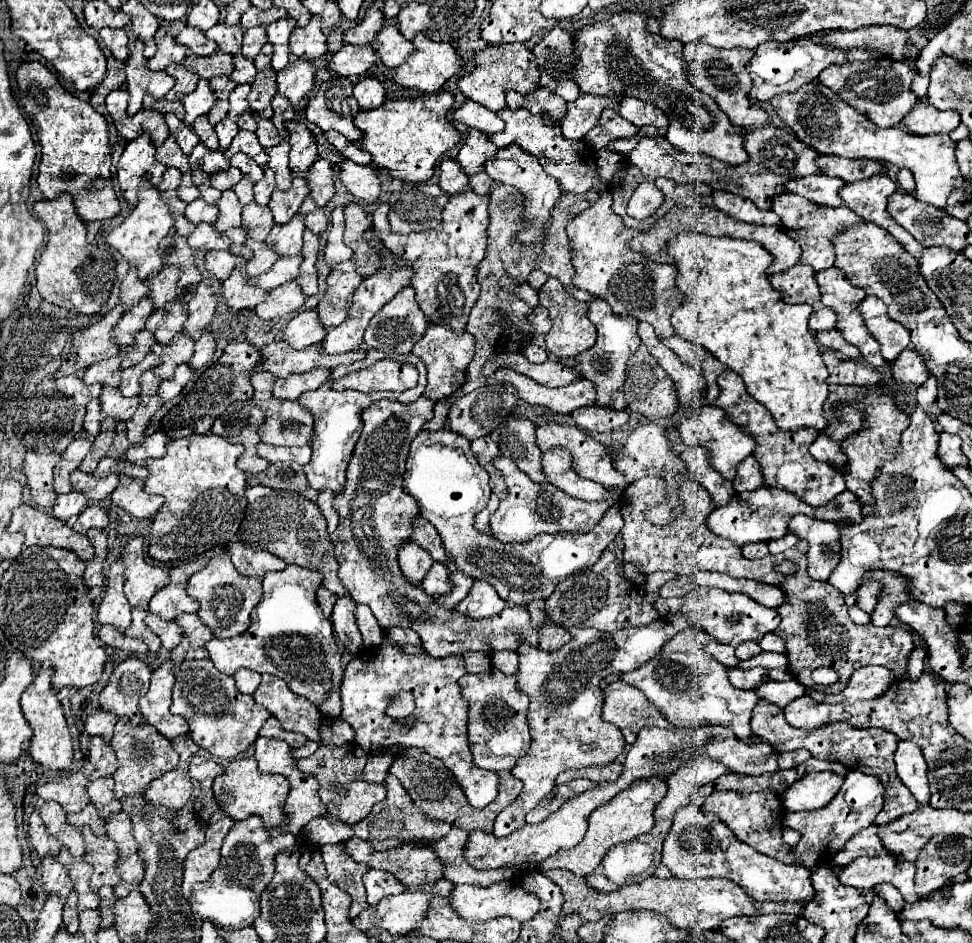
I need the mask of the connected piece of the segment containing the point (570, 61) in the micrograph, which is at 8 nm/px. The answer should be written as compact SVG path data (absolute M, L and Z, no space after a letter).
M554 27L534 45L532 51L540 67L540 85L548 87L566 101L574 101L580 91L570 73L576 61L572 53L572 33Z

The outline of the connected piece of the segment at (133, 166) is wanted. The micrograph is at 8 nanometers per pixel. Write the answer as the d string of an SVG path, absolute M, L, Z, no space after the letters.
M142 133L126 145L116 165L118 169L116 179L120 185L120 193L128 201L130 207L138 203L138 187L142 179L148 179L154 187L158 187L162 173L166 171L166 167L154 159L154 153L156 149L150 141L150 135Z

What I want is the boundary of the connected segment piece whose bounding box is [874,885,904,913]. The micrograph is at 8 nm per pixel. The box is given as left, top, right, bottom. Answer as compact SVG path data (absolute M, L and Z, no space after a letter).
M878 885L878 887L874 887L874 893L880 895L880 897L884 897L886 903L888 903L896 913L898 913L898 911L902 909L902 905L904 905L902 895L900 895L898 889L894 889L892 885Z

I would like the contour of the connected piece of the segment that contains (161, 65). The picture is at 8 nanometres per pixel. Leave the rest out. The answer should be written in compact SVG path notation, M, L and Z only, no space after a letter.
M160 27L160 29L156 31L154 41L156 41L158 51L156 51L156 55L148 61L148 67L150 67L152 71L162 71L162 69L166 69L170 63L182 63L182 61L186 59L186 55L188 55L188 49L182 47L182 45L178 45L178 43L174 41L174 37L168 35L168 29L166 29L166 27Z

